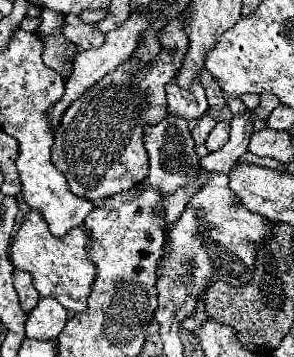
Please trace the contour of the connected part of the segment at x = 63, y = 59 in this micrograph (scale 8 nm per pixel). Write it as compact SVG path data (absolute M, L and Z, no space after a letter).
M62 27L54 35L44 37L44 53L42 53L44 65L60 73L64 79L72 75L72 63L76 53L78 47L68 37L64 37Z

